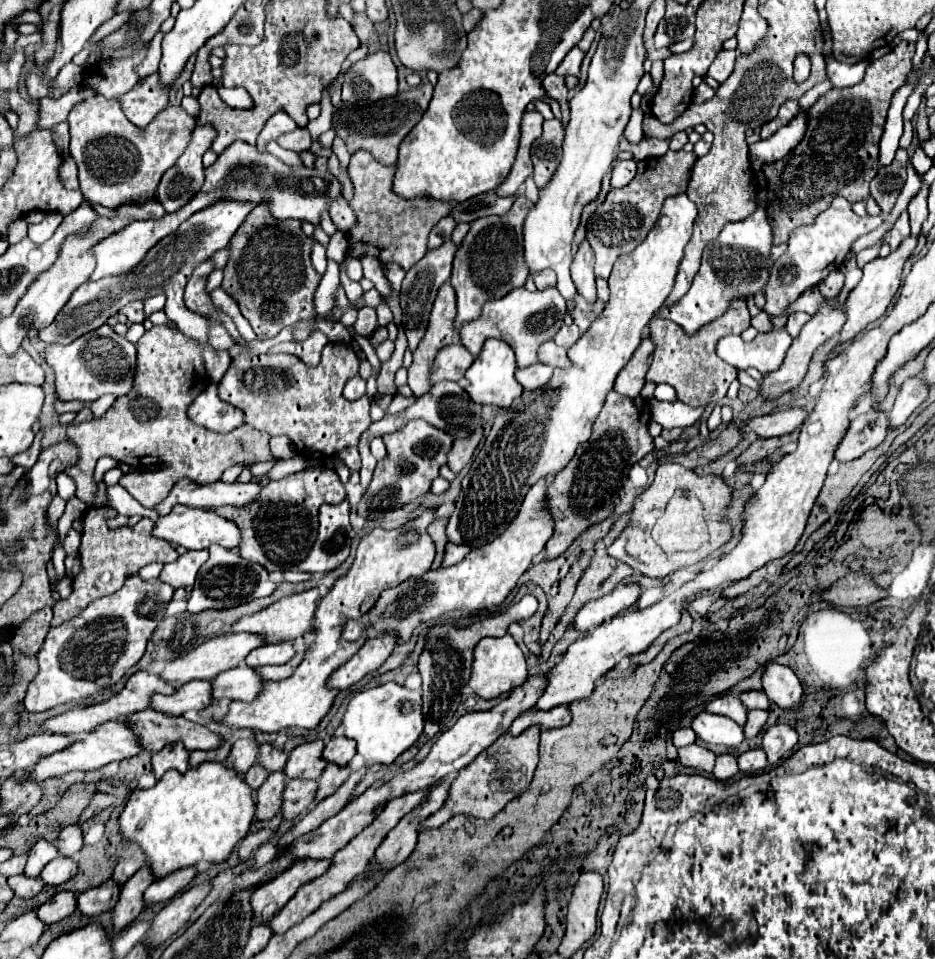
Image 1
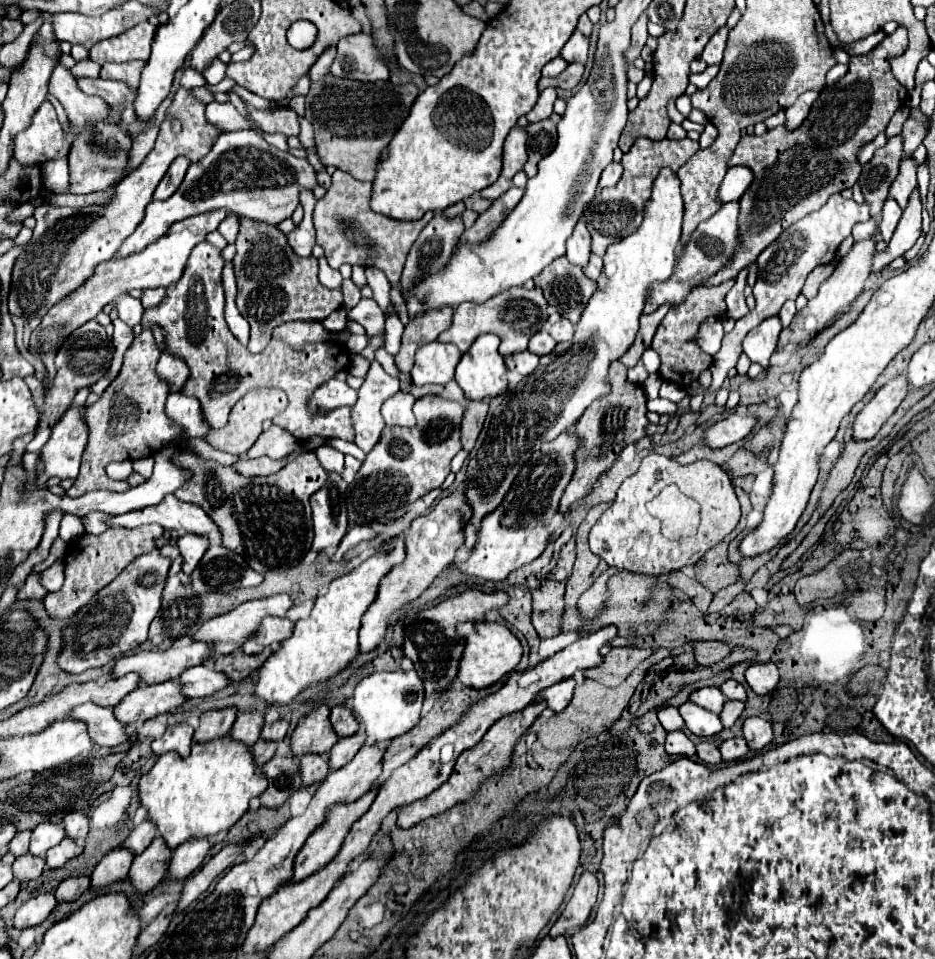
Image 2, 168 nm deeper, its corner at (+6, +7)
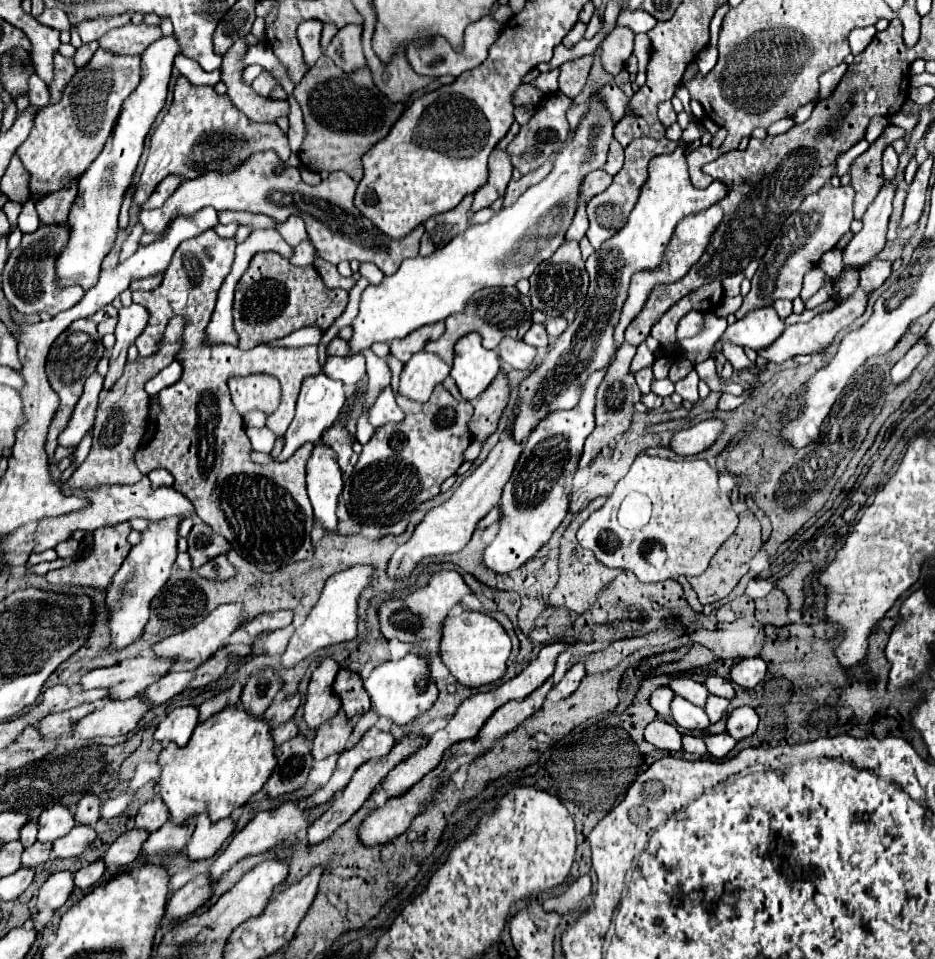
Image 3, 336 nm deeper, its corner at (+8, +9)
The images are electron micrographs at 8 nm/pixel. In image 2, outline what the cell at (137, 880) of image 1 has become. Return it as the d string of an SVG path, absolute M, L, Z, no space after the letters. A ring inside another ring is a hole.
M154 837L154 841L146 847L146 851L136 855L132 861L130 879L134 887L140 893L154 889L162 881L170 865L170 859L172 859L172 851L166 845L166 841L162 841L162 837Z

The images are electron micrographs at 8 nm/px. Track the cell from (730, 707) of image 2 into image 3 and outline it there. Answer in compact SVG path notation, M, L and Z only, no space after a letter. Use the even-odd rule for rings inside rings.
M710 695L710 697L708 697L708 703L706 703L706 707L704 707L704 711L708 713L708 717L710 717L712 723L718 723L718 721L726 715L728 705L730 705L730 701L726 701L726 699L722 699L722 697Z

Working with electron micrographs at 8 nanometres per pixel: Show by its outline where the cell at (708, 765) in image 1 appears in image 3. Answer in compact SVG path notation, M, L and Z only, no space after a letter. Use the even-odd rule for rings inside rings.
M666 721L650 723L644 731L644 739L658 749L666 749L666 751L680 751L682 749L682 733Z

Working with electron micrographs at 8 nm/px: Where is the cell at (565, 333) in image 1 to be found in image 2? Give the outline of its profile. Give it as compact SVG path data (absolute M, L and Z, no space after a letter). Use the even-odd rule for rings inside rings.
M560 319L558 323L554 323L550 327L550 335L556 339L556 341L570 341L572 335L574 335L574 327L570 321L566 319Z

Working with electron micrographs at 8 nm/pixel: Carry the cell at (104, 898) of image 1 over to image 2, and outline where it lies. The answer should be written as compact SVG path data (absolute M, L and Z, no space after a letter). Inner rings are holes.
M116 847L108 851L92 873L92 887L98 889L98 887L106 887L114 881L124 879L130 871L132 859L134 859L134 853L126 847Z

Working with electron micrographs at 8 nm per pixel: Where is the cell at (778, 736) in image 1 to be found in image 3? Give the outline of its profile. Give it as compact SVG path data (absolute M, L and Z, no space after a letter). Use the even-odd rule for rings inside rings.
M738 707L728 717L728 733L740 741L752 737L758 729L758 715L752 707Z

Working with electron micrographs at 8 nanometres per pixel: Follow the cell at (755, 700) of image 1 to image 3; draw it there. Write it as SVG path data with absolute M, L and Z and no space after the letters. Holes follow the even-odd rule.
M710 675L710 677L706 679L706 687L708 687L708 691L710 691L712 695L724 697L724 699L732 699L732 697L736 695L736 691L734 691L732 683L730 683L728 679L724 679L724 677Z

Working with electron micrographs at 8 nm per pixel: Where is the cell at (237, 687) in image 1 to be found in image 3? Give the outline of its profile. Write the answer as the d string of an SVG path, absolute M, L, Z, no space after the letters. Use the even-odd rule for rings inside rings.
M172 671L164 675L162 679L158 679L156 683L152 683L144 691L144 695L152 701L152 705L162 705L162 703L172 701L182 691L186 691L192 679L194 679L192 671Z

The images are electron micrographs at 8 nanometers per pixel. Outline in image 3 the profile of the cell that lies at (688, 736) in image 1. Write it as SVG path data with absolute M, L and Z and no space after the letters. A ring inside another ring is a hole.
M662 687L662 689L658 689L658 691L652 693L650 705L652 705L652 709L654 709L658 715L670 717L670 703L672 703L672 697L674 697L674 693L672 693L668 687Z

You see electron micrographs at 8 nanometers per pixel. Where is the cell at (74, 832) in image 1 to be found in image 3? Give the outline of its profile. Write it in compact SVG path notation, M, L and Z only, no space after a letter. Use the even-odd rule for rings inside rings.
M86 795L74 809L74 821L78 825L94 825L100 819L100 799L94 795Z

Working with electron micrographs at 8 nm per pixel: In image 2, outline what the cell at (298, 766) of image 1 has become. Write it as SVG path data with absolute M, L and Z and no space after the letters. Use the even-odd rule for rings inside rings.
M318 705L298 721L298 727L292 733L292 751L296 755L326 753L336 741L338 737L330 725L330 707Z

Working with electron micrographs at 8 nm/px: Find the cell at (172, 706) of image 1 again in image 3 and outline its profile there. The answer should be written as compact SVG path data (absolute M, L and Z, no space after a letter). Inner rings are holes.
M144 693L132 699L106 699L102 709L96 709L92 715L76 723L74 733L92 739L92 737L116 737L136 729L138 721L152 709L152 703L144 699Z

